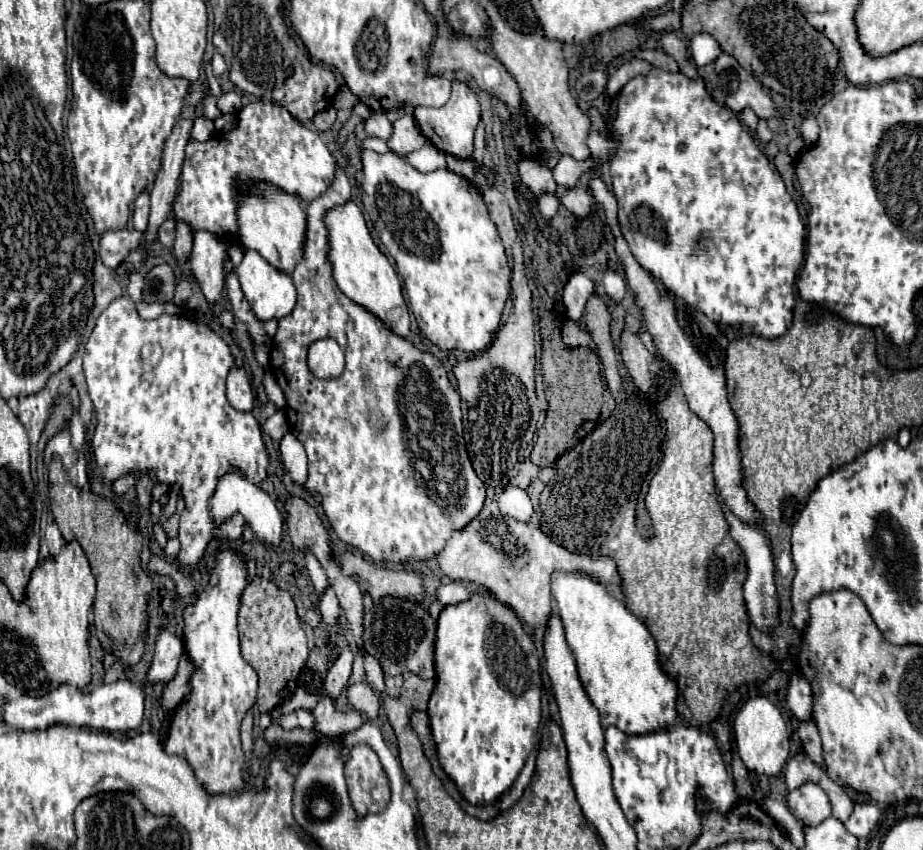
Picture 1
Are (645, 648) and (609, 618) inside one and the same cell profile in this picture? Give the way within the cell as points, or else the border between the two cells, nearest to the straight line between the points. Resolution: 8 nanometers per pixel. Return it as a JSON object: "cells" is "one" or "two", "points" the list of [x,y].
{"cells":"one","points":[[628,634]]}

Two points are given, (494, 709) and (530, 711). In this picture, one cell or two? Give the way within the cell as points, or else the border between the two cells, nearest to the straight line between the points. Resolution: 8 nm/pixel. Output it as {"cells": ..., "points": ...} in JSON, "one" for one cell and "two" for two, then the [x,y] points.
{"cells":"one","points":[[512,710]]}

